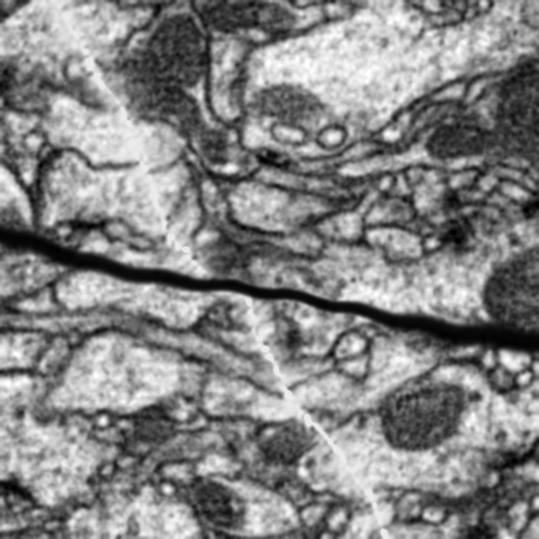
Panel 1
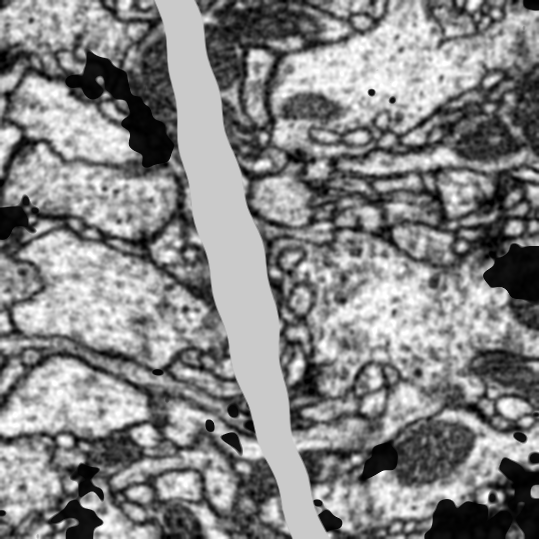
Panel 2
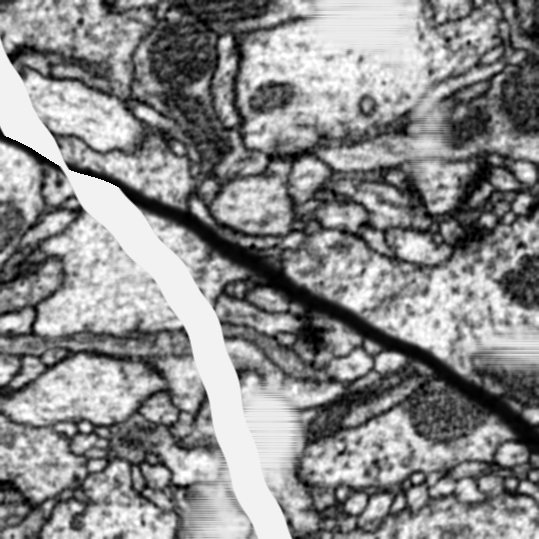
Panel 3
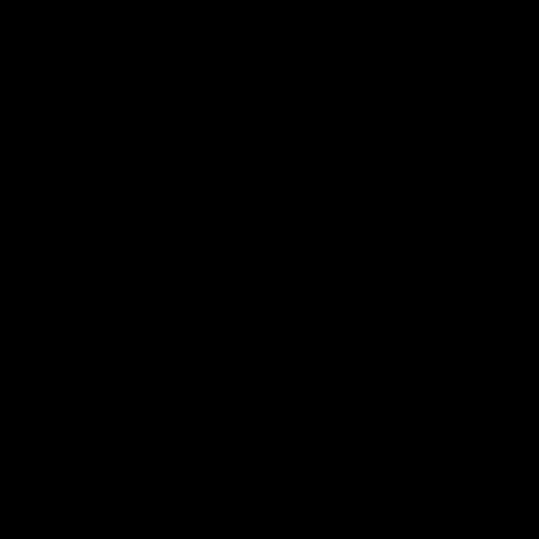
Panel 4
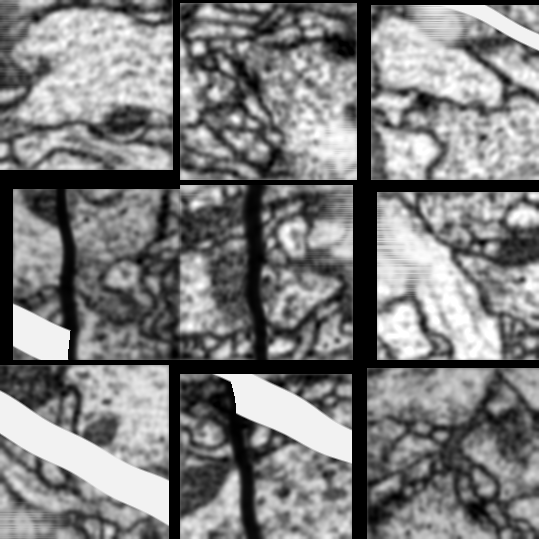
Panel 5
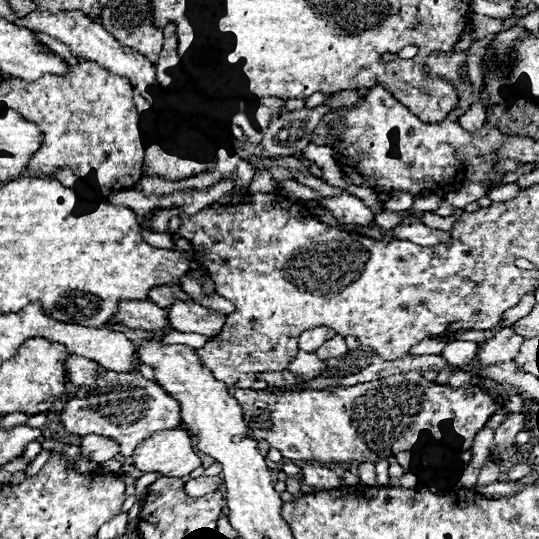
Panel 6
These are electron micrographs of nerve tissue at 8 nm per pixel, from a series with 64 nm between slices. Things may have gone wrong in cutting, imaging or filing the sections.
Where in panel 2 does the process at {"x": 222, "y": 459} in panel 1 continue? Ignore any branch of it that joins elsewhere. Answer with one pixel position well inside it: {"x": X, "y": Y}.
{"x": 184, "y": 485}

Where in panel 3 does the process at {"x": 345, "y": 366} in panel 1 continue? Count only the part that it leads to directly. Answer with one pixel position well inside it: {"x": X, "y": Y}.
{"x": 385, "y": 363}

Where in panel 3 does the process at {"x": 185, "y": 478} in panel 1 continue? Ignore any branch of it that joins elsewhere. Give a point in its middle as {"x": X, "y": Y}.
{"x": 159, "y": 478}

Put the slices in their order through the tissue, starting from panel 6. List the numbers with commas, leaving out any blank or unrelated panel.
6, 5, 3, 2, 1

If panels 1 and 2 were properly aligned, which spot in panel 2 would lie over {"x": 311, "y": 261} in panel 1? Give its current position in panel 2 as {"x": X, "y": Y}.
{"x": 336, "y": 254}

